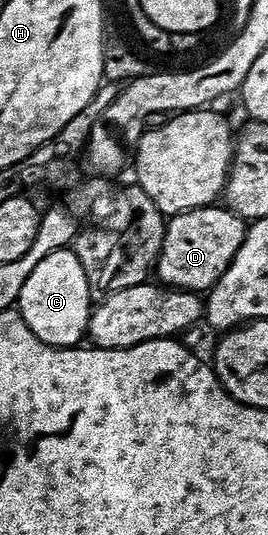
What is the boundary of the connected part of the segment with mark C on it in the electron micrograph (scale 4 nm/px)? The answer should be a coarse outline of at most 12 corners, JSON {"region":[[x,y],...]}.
{"region":[[74,249],[33,268],[17,309],[50,346],[88,337],[93,295]]}

